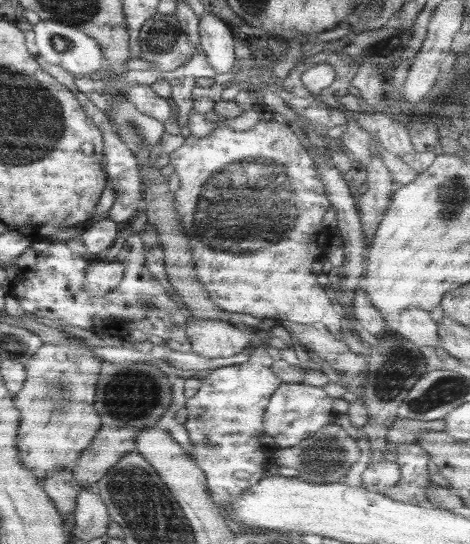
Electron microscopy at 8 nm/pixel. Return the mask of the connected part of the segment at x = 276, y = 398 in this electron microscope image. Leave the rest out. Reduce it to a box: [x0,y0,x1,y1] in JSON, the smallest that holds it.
[263,383,334,449]

